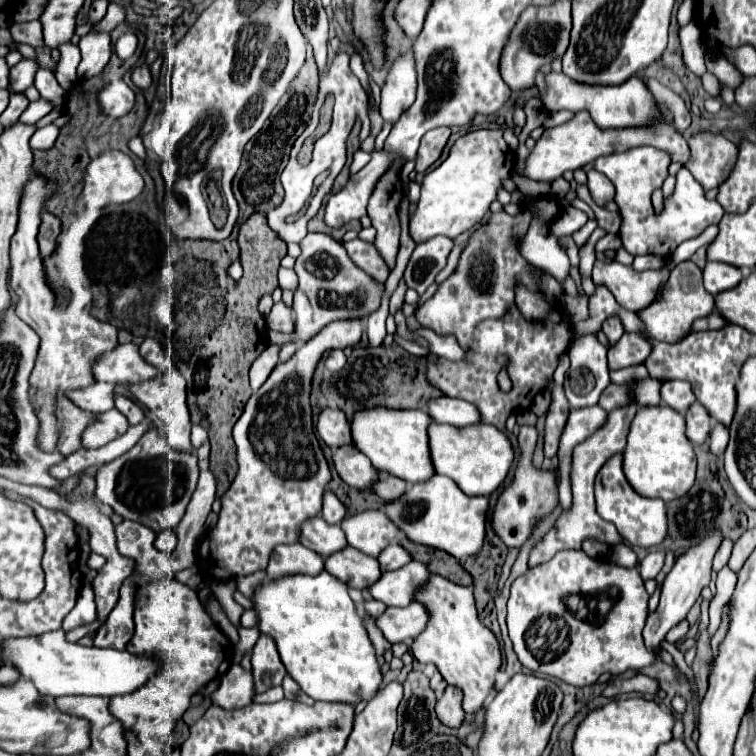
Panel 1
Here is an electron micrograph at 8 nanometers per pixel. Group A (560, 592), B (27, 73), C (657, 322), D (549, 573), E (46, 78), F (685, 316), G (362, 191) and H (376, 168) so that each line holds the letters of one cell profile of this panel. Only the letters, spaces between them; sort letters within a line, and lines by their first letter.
A D
B
C F
E
G H

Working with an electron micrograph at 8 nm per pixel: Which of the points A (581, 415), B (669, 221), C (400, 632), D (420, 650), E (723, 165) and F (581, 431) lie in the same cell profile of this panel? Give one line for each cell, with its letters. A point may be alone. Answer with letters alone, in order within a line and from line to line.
A F
B
C
D
E

